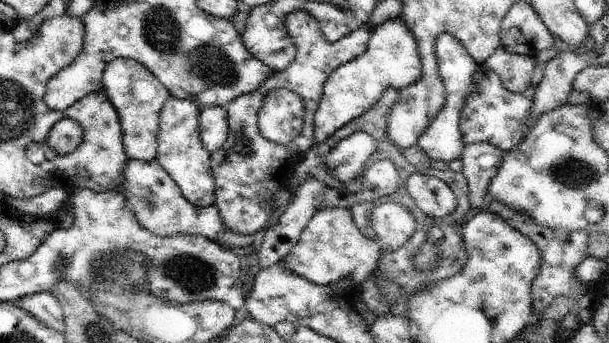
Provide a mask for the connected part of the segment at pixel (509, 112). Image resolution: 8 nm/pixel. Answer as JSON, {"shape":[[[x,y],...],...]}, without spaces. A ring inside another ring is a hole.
{"shape":[[[554,45],[549,50],[535,52],[535,71],[532,83],[523,93],[513,93],[505,89],[496,72],[486,67],[486,64],[478,64],[476,72],[471,76],[471,82],[475,82],[475,90],[467,96],[467,102],[461,108],[459,118],[460,132],[463,136],[464,144],[484,143],[491,144],[500,150],[509,152],[514,150],[525,140],[530,132],[529,120],[531,118],[531,106],[537,92],[536,87],[543,79],[544,68],[551,58],[561,54],[563,47]]]}

